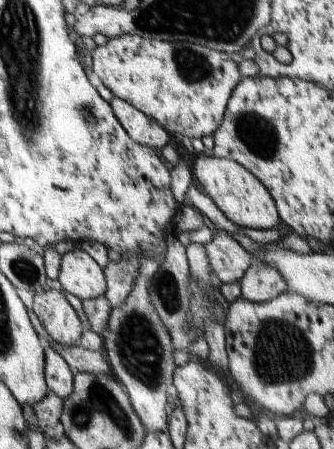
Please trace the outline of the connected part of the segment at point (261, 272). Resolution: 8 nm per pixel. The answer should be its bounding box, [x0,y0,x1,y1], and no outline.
[239,257,288,302]

